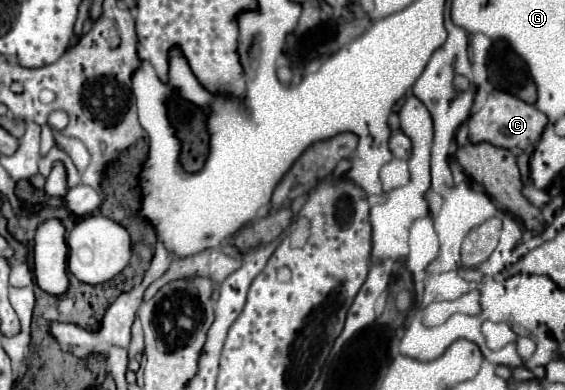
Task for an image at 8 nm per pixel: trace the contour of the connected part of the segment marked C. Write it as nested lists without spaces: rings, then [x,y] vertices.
[[[493,91],[487,99],[487,103],[469,117],[469,139],[471,143],[491,143],[495,147],[503,149],[527,149],[531,145],[537,145],[541,139],[541,133],[547,127],[547,115],[541,113],[537,107],[509,95],[503,91]]]

